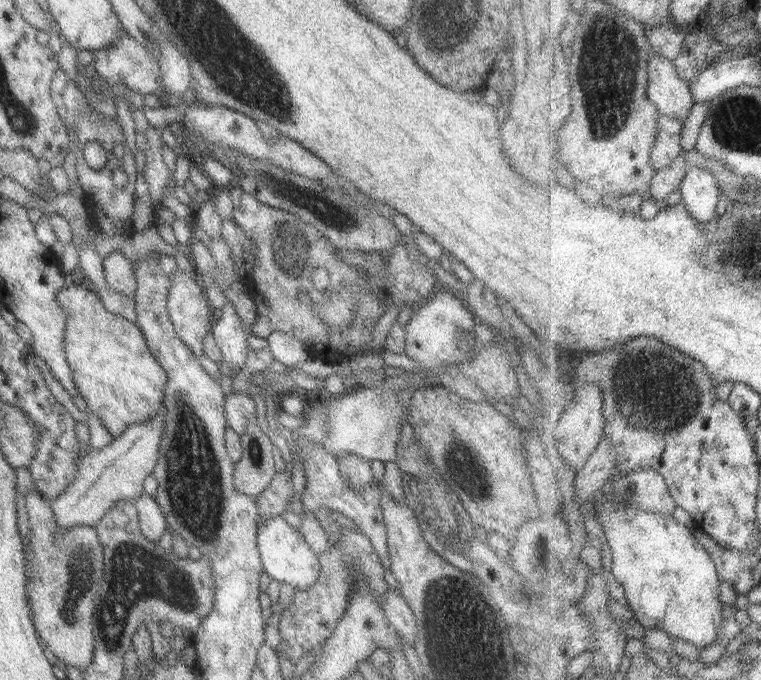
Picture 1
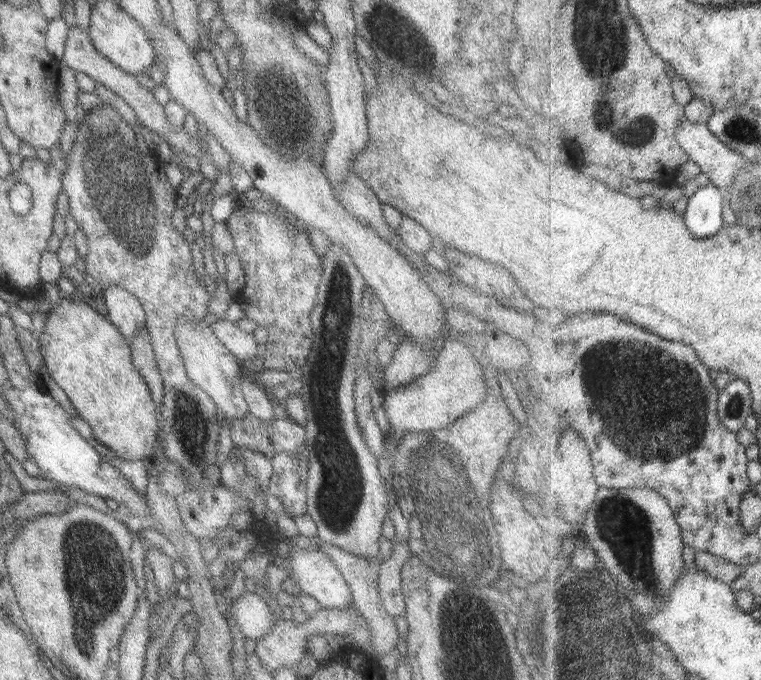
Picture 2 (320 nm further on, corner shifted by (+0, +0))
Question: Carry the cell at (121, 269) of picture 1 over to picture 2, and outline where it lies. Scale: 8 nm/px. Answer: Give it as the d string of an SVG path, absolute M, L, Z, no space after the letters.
M107 286L101 289L107 320L122 334L129 345L133 337L144 329L144 312L139 301L121 286Z

